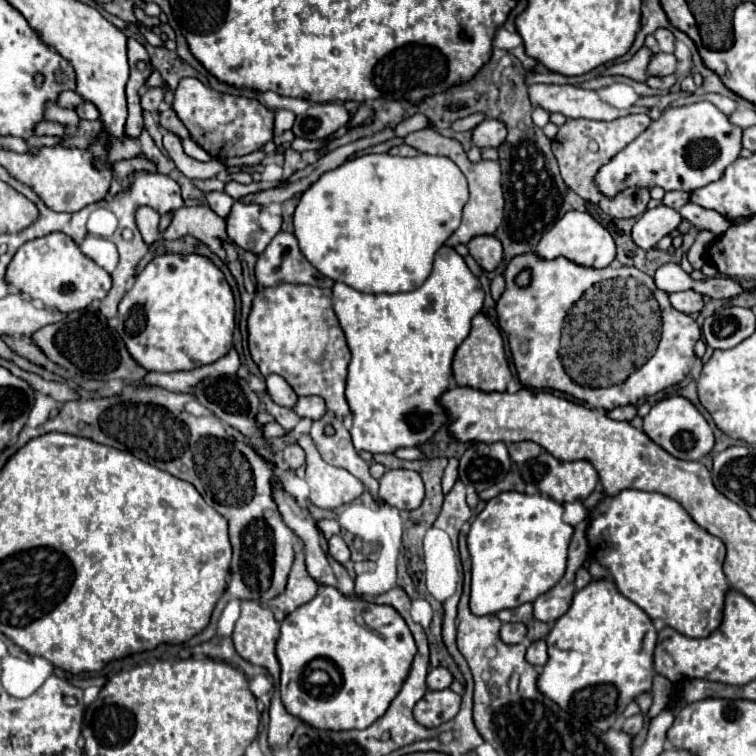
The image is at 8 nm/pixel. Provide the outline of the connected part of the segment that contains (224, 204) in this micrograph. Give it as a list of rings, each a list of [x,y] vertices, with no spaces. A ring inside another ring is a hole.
[[[209,191],[205,193],[205,201],[207,205],[223,219],[227,219],[227,215],[231,213],[231,207],[233,207],[233,199],[227,195],[227,193],[219,193],[219,191]]]

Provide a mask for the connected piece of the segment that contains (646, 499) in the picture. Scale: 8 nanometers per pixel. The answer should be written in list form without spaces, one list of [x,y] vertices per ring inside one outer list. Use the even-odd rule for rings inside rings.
[[[625,489],[615,497],[605,497],[595,509],[589,511],[589,519],[589,553],[609,569],[623,597],[641,607],[651,619],[665,621],[665,625],[681,635],[701,639],[719,629],[723,621],[725,595],[729,591],[729,583],[723,573],[727,549],[721,539],[701,529],[677,501],[661,493]]]

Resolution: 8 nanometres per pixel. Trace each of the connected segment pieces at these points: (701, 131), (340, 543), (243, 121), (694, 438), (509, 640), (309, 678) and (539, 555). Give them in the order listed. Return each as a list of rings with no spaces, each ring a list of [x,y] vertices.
[[[701,101],[685,107],[665,109],[663,115],[615,157],[599,167],[595,185],[607,199],[617,197],[627,187],[661,187],[665,191],[695,191],[717,181],[725,167],[739,157],[741,129],[731,125],[713,103]]]
[[[335,535],[329,539],[329,553],[333,555],[333,559],[337,559],[341,565],[345,565],[349,561],[349,547],[345,545],[345,541],[341,539],[341,535]]]
[[[185,77],[179,81],[179,87],[175,89],[173,109],[189,129],[191,139],[215,159],[247,155],[261,149],[265,141],[273,139],[273,113],[257,99],[233,97],[213,91],[193,77]]]
[[[669,397],[659,403],[655,403],[649,411],[649,415],[643,419],[643,431],[649,435],[653,443],[663,447],[669,455],[683,459],[683,461],[701,461],[713,451],[715,439],[709,423],[705,417],[695,409],[691,401],[685,397]]]
[[[505,623],[499,635],[505,645],[517,645],[525,641],[525,633],[527,633],[527,627],[523,623]]]
[[[321,587],[321,591],[315,595],[313,601],[297,607],[293,613],[287,615],[287,619],[281,623],[281,637],[277,641],[277,659],[279,659],[279,665],[281,665],[281,701],[285,705],[285,709],[309,723],[311,727],[315,729],[323,729],[323,731],[347,731],[347,729],[367,729],[371,723],[375,723],[379,717],[385,715],[385,711],[389,709],[391,701],[399,695],[401,691],[401,685],[409,673],[409,667],[411,667],[411,659],[415,657],[415,641],[413,641],[413,635],[407,627],[407,623],[403,621],[403,617],[393,609],[393,607],[387,607],[387,605],[373,605],[373,603],[367,603],[365,599],[361,597],[353,597],[353,599],[347,599],[343,597],[335,587]]]
[[[499,493],[471,523],[467,537],[469,555],[473,563],[471,577],[471,601],[469,607],[475,615],[495,615],[501,609],[515,609],[523,603],[533,603],[539,595],[553,589],[567,569],[567,549],[571,543],[573,527],[563,521],[563,505],[545,495],[525,493]]]

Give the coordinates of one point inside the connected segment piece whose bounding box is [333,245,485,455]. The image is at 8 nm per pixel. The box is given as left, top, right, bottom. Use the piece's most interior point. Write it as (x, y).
(402, 344)

